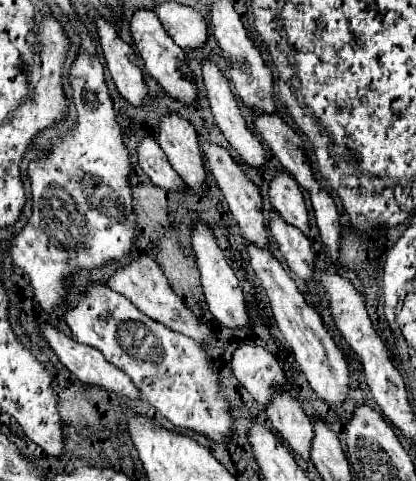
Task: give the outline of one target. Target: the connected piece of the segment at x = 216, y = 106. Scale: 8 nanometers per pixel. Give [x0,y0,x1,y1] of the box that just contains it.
[203,60,269,168]

